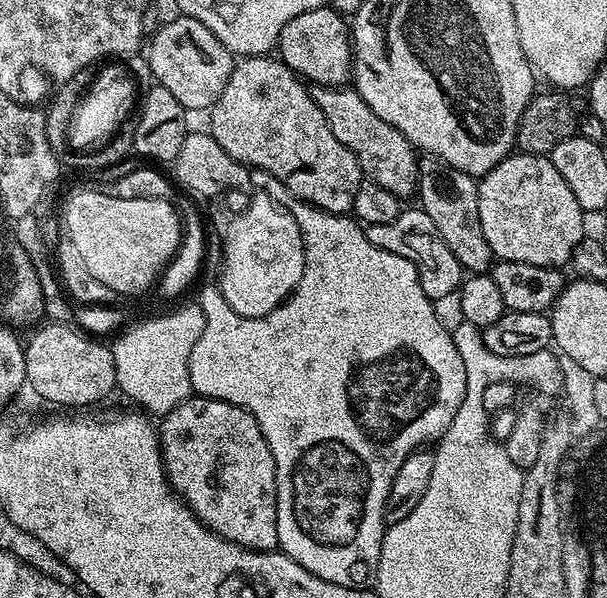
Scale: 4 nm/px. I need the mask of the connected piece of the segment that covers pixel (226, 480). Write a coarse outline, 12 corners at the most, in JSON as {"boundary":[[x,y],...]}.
{"boundary":[[190,397],[161,459],[197,519],[277,547],[277,470],[259,421]]}

